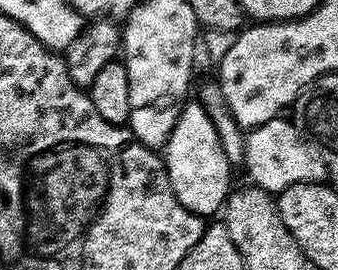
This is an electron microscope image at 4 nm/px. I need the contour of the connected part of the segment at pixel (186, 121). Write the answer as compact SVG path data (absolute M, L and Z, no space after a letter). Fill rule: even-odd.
M198 101L185 103L178 121L168 138L167 147L163 148L162 158L168 169L170 185L186 205L201 217L212 215L223 208L229 194L228 182L232 179L233 164L229 163L222 149L222 141L218 141L218 133L214 130L214 121L207 116L206 109Z

